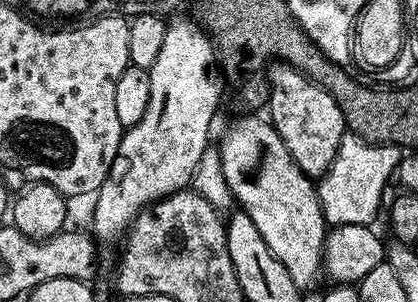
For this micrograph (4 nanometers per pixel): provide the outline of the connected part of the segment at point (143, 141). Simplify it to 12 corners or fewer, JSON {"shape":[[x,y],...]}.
{"shape":[[198,20],[171,21],[145,119],[98,191],[96,242],[194,182],[223,97]]}

